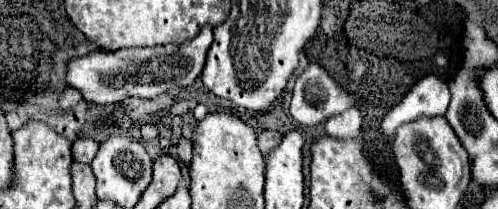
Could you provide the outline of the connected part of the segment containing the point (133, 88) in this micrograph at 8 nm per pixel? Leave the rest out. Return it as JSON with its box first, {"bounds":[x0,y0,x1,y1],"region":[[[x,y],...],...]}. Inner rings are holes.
{"bounds":[66,26,212,106],"region":[[[204,26],[204,30],[194,40],[182,44],[164,44],[154,48],[124,48],[118,52],[98,50],[86,56],[76,56],[66,62],[66,86],[78,90],[86,102],[100,106],[120,104],[122,100],[132,96],[156,98],[162,92],[194,84],[194,80],[204,68],[206,52],[212,44],[212,38],[212,26]]]}

